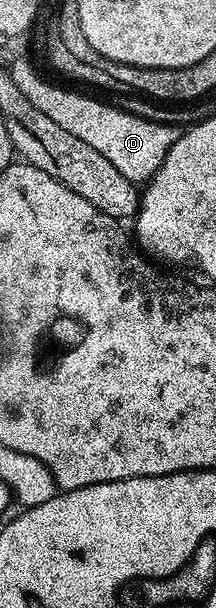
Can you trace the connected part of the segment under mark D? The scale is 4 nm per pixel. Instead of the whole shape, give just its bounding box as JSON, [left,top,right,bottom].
[69,92,179,184]

